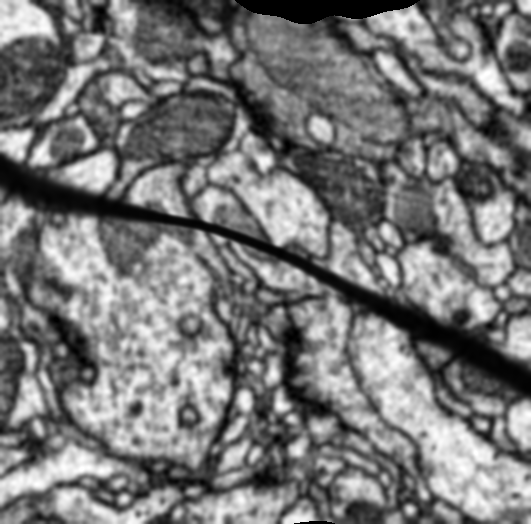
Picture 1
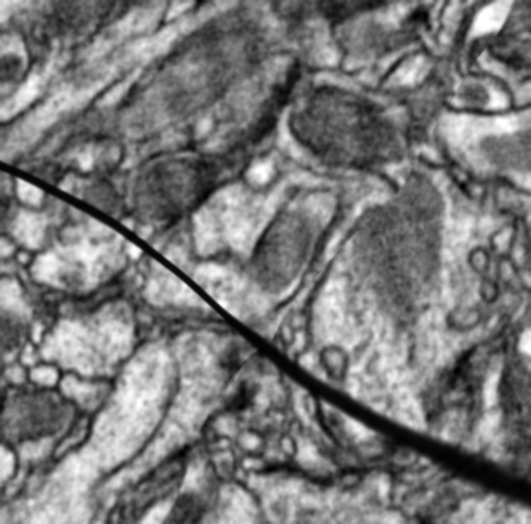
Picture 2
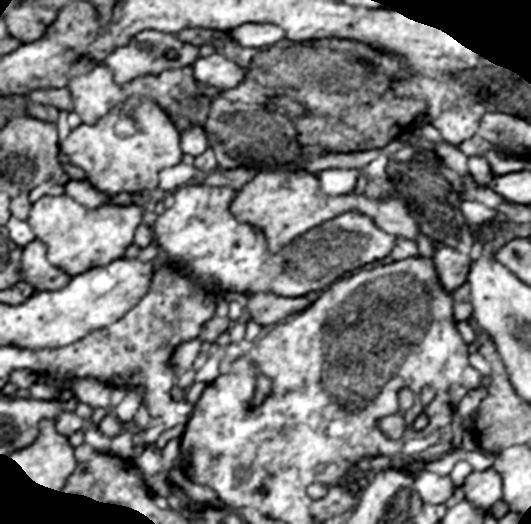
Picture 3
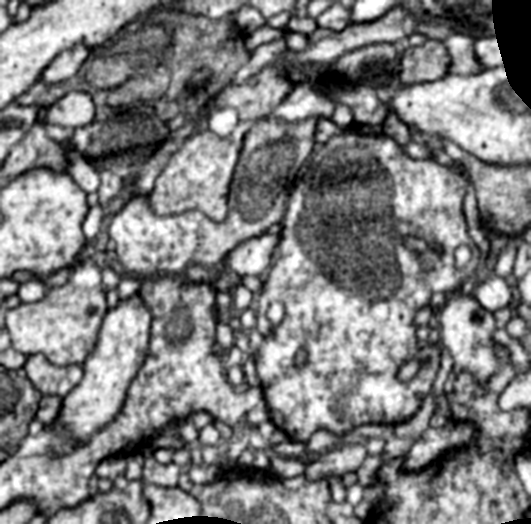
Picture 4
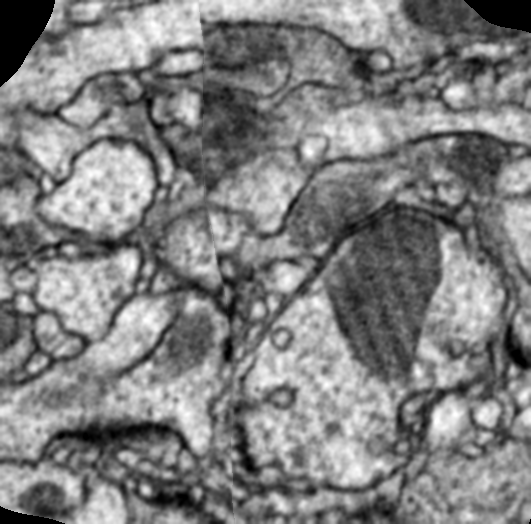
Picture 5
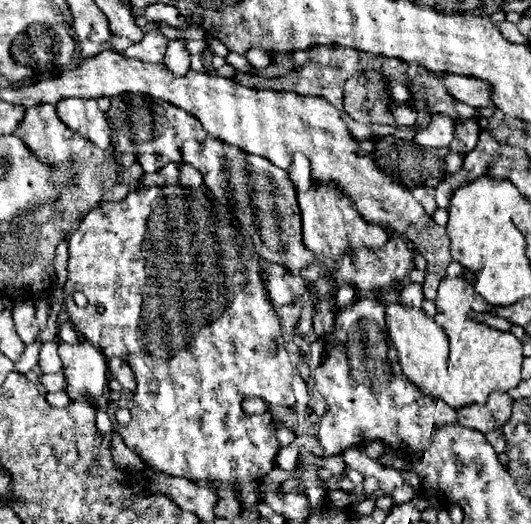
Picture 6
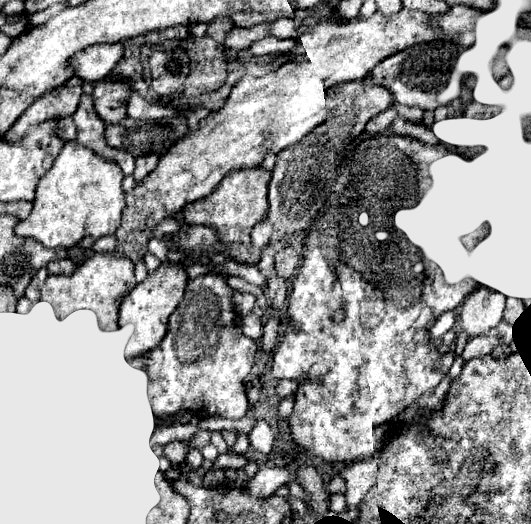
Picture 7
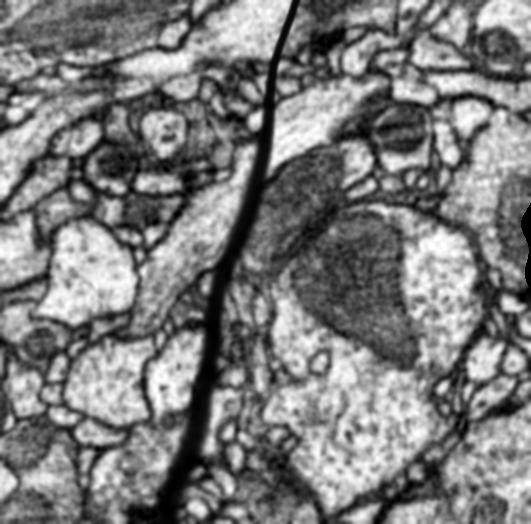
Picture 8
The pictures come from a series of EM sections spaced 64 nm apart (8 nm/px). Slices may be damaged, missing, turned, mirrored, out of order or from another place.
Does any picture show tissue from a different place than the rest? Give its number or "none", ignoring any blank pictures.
none

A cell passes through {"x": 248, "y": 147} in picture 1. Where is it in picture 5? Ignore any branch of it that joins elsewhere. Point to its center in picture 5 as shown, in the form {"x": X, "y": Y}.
{"x": 312, "y": 151}

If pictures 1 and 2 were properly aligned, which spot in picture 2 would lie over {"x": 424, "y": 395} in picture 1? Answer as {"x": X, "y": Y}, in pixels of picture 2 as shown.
{"x": 99, "y": 431}

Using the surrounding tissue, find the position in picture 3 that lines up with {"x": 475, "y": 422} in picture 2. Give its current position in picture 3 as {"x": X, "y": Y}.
{"x": 348, "y": 514}

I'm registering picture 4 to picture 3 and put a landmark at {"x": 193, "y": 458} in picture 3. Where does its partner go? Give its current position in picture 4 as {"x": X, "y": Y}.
{"x": 289, "y": 425}

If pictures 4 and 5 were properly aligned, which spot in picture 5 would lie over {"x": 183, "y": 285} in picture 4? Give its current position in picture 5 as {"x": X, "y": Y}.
{"x": 210, "y": 309}

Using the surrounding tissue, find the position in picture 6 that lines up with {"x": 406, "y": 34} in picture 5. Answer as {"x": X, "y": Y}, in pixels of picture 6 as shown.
{"x": 243, "y": 21}

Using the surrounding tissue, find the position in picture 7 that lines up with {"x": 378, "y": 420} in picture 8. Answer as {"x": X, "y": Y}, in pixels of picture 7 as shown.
{"x": 377, "y": 353}

